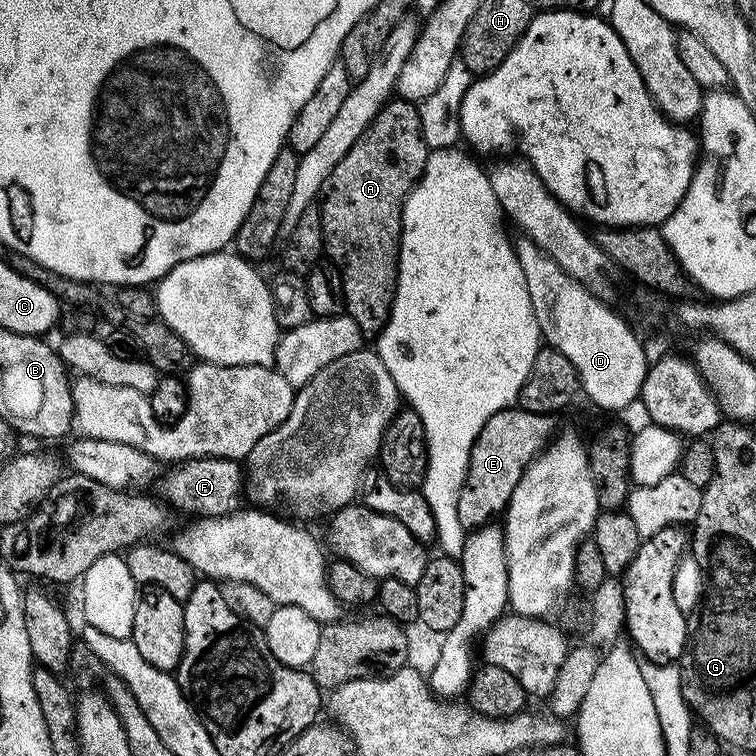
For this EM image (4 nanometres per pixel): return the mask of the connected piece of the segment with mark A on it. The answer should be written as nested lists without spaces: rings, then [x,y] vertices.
[[[392,98],[376,115],[374,122],[350,146],[346,158],[330,170],[324,190],[318,197],[318,207],[322,218],[324,251],[331,267],[340,271],[344,291],[344,312],[354,322],[358,322],[365,337],[375,337],[386,326],[392,313],[392,303],[396,297],[396,273],[400,271],[400,231],[404,200],[412,192],[412,187],[424,173],[430,149],[422,132],[422,118],[419,107],[411,100]]]

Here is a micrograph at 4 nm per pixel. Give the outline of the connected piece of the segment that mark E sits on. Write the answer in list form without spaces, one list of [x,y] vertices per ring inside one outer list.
[[[513,406],[503,408],[482,426],[474,446],[470,450],[468,473],[464,479],[458,500],[454,504],[456,520],[464,530],[483,528],[491,524],[505,511],[511,500],[514,488],[527,466],[553,439],[551,415],[543,412],[527,412],[524,408]]]

